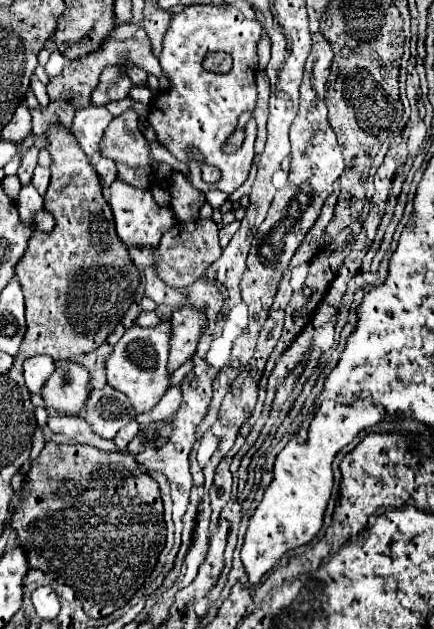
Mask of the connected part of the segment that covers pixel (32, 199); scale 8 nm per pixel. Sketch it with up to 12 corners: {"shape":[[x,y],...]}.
{"shape":[[32,185],[20,189],[16,207],[24,223],[44,205]]}

